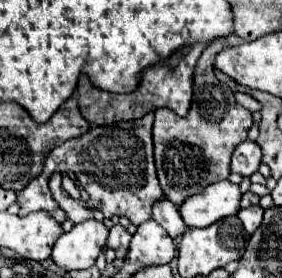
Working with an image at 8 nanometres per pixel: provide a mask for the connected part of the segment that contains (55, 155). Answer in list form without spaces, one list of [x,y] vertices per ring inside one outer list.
[[[148,113],[136,121],[120,121],[104,127],[90,127],[86,135],[56,147],[48,155],[42,173],[18,193],[20,215],[28,215],[34,211],[48,211],[58,223],[66,219],[66,213],[60,209],[60,205],[54,201],[48,189],[50,175],[54,171],[62,171],[76,175],[76,179],[90,195],[88,207],[100,209],[104,217],[126,215],[134,225],[148,221],[152,217],[152,203],[164,197],[160,183],[156,179],[156,167],[152,155],[152,121],[154,113]]]

